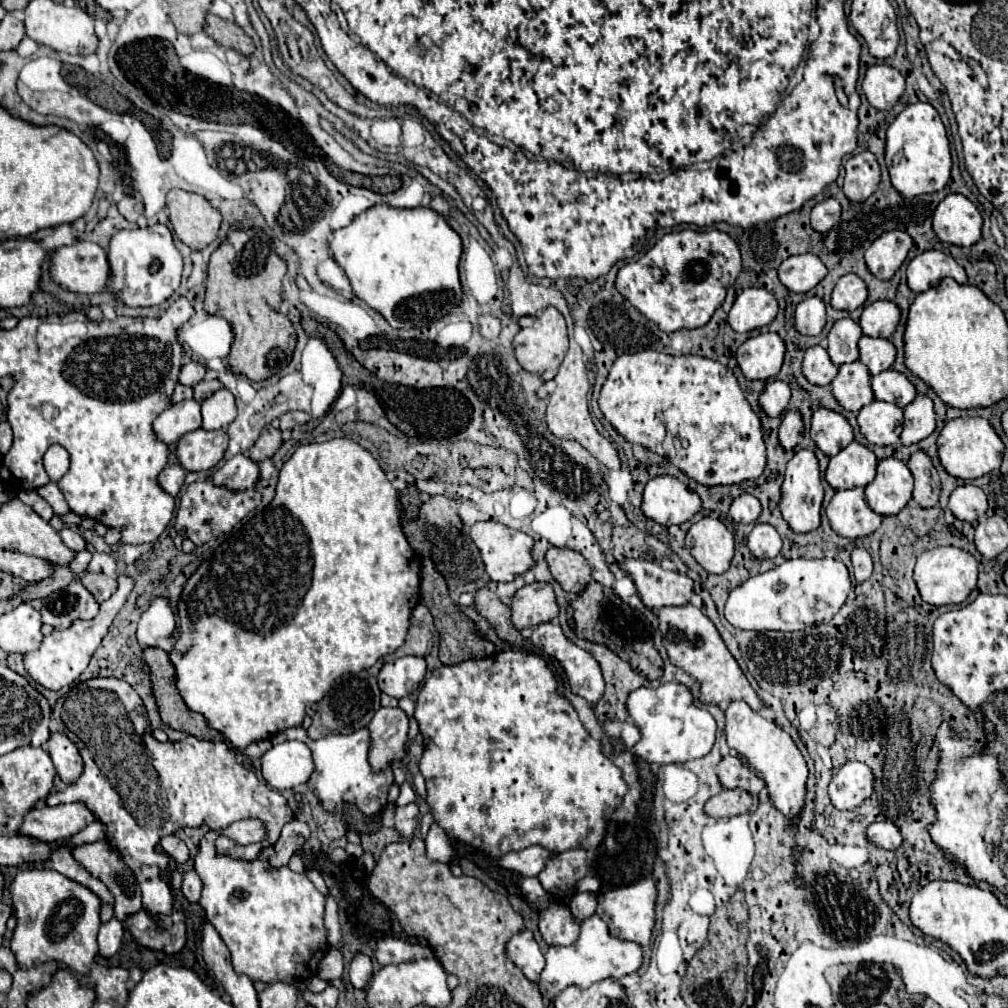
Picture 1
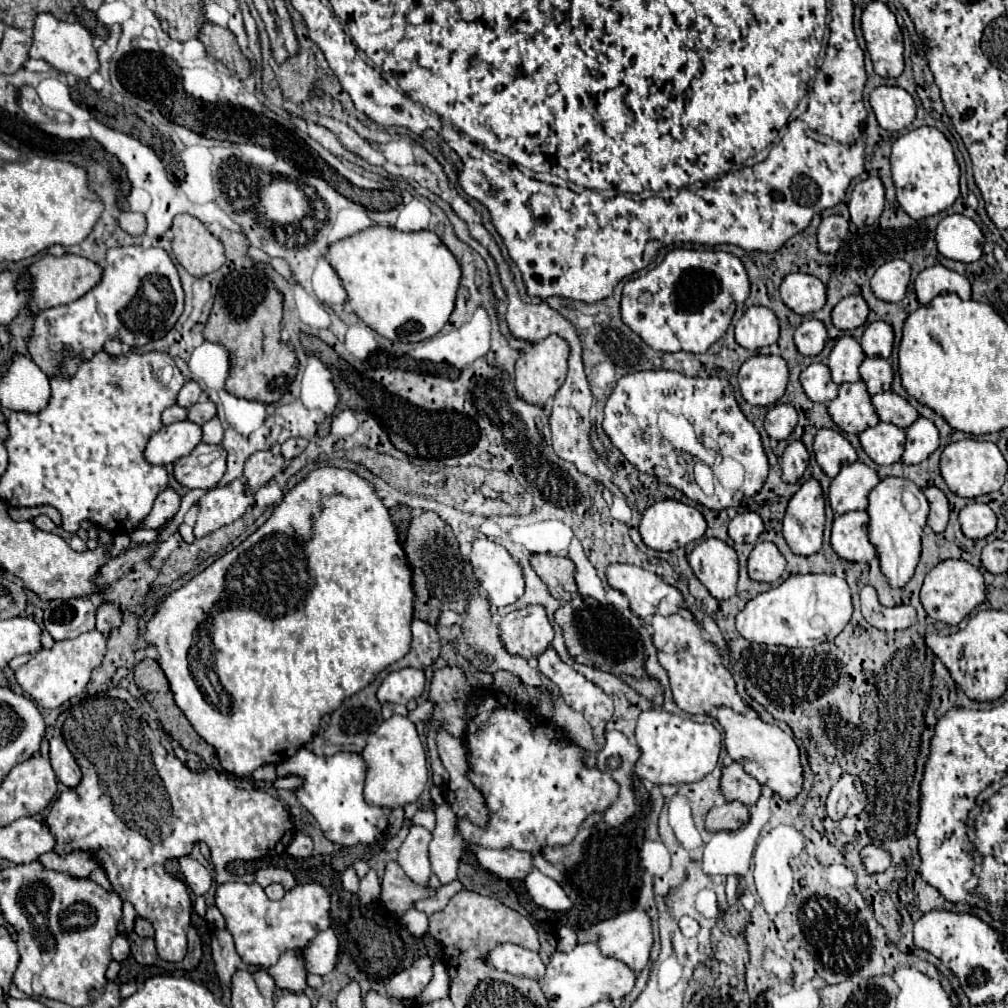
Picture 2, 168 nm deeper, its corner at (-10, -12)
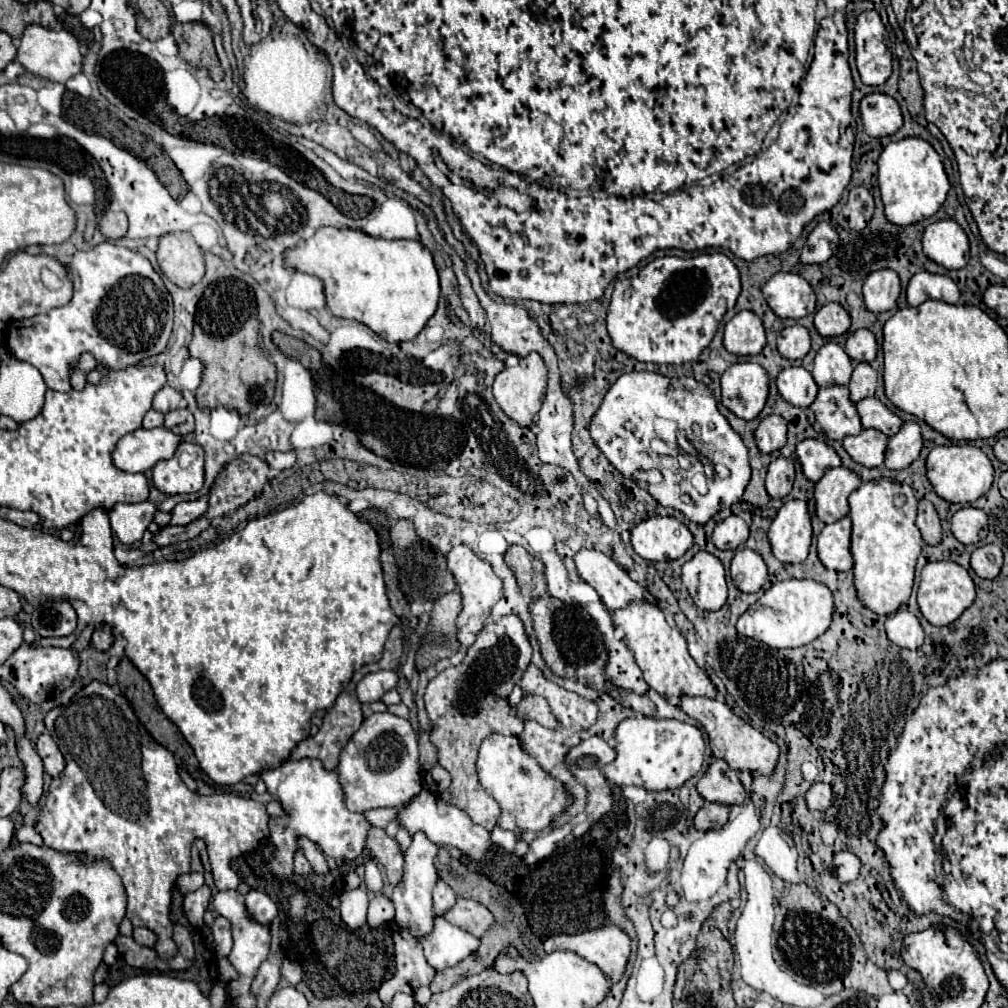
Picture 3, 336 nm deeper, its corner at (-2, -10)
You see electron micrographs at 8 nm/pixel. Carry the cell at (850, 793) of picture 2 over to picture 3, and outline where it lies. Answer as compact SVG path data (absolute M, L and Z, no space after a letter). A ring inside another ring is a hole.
M823 782L811 784L811 788L805 794L805 800L811 810L819 810L819 812L827 810L827 804L831 804L831 786Z

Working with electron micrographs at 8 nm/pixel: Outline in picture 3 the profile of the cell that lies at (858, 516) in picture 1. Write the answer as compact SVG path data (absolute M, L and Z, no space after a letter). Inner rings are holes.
M845 516L835 524L827 524L817 538L817 554L825 568L835 572L851 570L851 518Z

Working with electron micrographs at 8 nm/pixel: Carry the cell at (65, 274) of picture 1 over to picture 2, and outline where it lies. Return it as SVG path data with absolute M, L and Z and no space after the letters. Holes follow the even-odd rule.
M67 254L67 256L43 256L41 260L37 260L33 266L29 266L29 274L31 282L21 280L19 288L31 288L31 302L29 308L33 312L41 312L45 308L53 308L53 306L61 306L61 304L69 304L79 300L81 296L85 296L91 288L95 288L101 282L103 276L103 268L97 262L91 262L89 258L77 256L77 254Z

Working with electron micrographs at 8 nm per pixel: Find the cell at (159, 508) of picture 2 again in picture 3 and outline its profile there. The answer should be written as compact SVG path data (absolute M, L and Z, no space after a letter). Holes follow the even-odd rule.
M137 502L137 504L115 504L109 510L111 528L123 544L135 544L143 538L145 530L153 522L155 506L151 502Z

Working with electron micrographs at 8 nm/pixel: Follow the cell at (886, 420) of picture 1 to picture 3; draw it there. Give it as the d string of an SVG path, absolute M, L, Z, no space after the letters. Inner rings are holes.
M863 430L857 436L843 438L843 448L853 462L863 464L865 468L877 468L883 464L887 436L883 436L879 430Z

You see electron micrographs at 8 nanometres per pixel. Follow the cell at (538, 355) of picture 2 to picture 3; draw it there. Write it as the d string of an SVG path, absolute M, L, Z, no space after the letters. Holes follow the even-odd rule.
M531 352L529 356L521 358L517 366L507 368L501 374L497 374L495 384L493 384L493 396L495 396L497 404L521 428L531 428L535 424L537 412L543 404L545 390L547 390L547 368L537 352Z

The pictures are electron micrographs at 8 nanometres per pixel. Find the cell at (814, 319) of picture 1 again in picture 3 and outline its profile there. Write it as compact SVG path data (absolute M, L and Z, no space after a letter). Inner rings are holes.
M789 326L777 338L777 350L787 360L803 358L811 348L809 332L803 326Z

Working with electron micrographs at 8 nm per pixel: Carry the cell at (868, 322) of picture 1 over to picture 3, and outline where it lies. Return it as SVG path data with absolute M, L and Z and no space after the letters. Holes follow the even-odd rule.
M857 330L845 342L845 352L855 362L873 362L877 354L877 340L871 330Z

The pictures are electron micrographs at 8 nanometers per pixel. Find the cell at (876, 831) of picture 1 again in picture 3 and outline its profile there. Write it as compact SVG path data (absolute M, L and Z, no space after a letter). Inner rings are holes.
M839 852L833 856L829 864L829 872L839 880L839 882L851 882L859 876L859 858L851 852Z

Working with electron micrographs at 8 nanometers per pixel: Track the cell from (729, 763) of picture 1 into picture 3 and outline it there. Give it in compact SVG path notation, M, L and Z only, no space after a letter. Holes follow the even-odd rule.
M715 760L713 764L709 764L707 772L695 788L707 802L719 802L727 806L743 804L743 800L747 798L737 772L731 770L725 760Z

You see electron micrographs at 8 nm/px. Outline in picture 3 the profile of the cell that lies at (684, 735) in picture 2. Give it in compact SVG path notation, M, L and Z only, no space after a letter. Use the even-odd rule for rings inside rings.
M637 714L619 722L615 728L615 760L601 768L607 782L615 786L639 786L645 790L661 792L681 788L691 780L703 764L705 740L697 726L679 720L659 720Z

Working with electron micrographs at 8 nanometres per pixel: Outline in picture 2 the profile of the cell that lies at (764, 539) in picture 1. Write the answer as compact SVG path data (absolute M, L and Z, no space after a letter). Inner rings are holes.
M773 542L755 544L749 556L749 576L757 582L775 582L785 572L787 562Z

